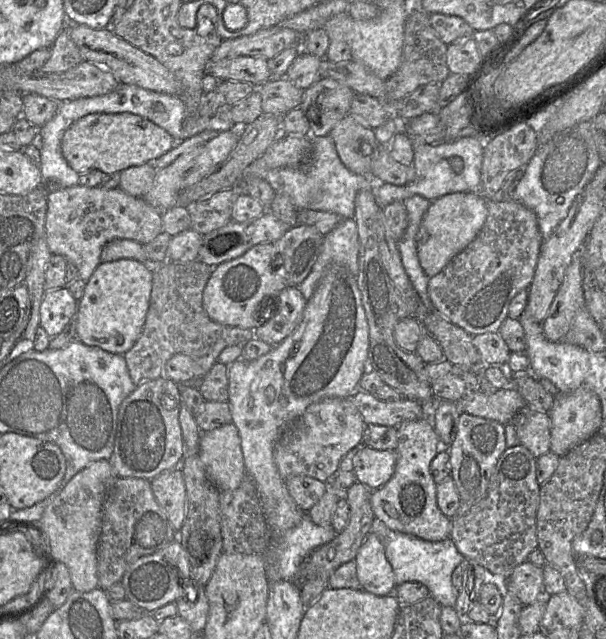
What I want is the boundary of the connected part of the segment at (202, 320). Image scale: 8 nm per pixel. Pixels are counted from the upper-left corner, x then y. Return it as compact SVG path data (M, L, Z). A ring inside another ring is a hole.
M198 259L186 263L165 261L151 268L152 289L145 322L135 344L123 354L136 386L163 376L165 364L178 353L189 356L203 368L204 377L224 348L243 346L255 337L252 329L223 325L206 314L203 290L214 268Z

